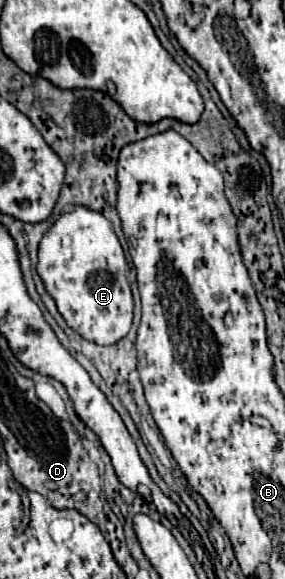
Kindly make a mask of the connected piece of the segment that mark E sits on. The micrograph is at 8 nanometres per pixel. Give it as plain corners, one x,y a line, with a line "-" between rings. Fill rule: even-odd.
76,207
70,213
64,213
52,229
42,237
40,249
38,249
38,275
42,277
46,291
52,295
52,299
58,305
60,315
72,327
76,333
80,333
84,339
98,343
98,345
114,345
132,327
132,291
128,283
128,265
122,251
122,245
112,229
112,223
102,215
86,207

